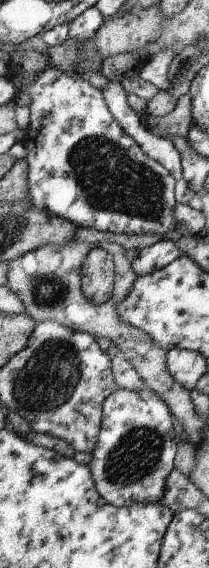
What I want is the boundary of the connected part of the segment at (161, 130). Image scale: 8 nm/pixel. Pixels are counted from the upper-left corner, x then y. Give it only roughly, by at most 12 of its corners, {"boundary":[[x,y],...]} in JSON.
{"boundary":[[180,96],[174,111],[164,117],[139,117],[154,136],[182,136],[189,141],[192,106]]}

